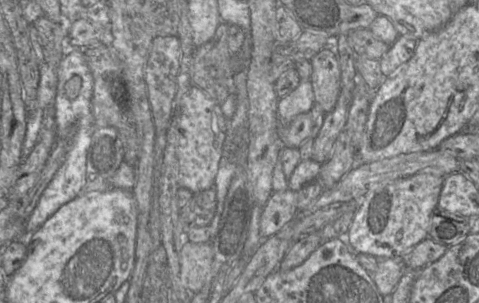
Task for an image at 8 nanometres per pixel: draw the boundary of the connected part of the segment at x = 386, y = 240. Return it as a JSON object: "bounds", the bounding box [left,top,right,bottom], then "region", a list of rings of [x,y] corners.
{"bounds":[346,172,444,261],"region":[[[421,172],[389,183],[381,183],[368,192],[358,201],[358,208],[346,234],[351,250],[356,254],[370,254],[378,259],[395,258],[402,261],[403,255],[428,238],[431,216],[437,209],[443,180],[444,177]]]}

